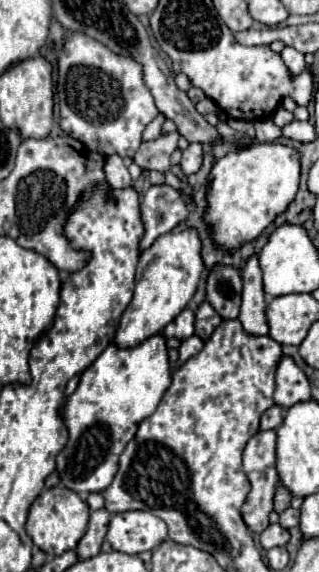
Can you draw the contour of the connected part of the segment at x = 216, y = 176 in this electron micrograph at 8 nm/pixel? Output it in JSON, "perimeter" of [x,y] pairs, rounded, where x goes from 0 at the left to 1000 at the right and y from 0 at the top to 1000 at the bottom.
{"perimeter":[[[787,250],[787,257],[730,260],[661,295],[649,390],[680,400],[680,425],[712,439],[799,418],[824,400],[900,365],[937,327],[937,267],[881,250]]]}

